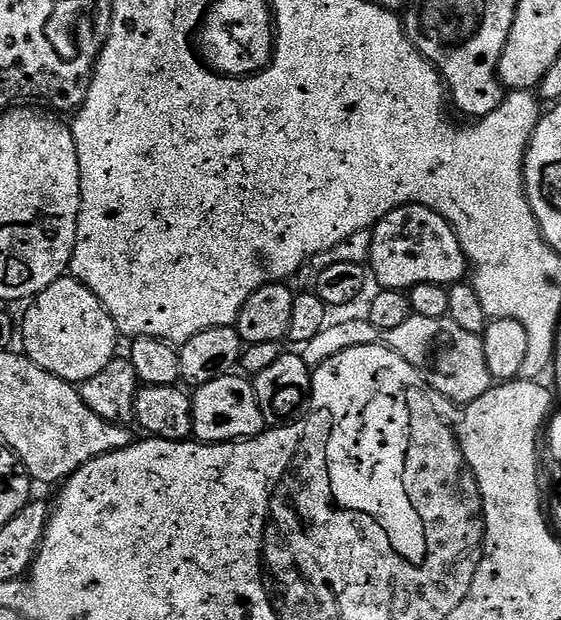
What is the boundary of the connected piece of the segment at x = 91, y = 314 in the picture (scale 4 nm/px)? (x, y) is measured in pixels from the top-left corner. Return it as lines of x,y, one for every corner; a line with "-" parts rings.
71,275
59,277
50,287
43,289
37,297
31,298
28,310
24,313
24,325
19,326
18,333
24,337
22,352
38,367
50,371
50,375
58,375
64,381
82,383
98,371
102,371
117,356
116,341
118,334
116,324
111,315
102,307
102,303
80,281

